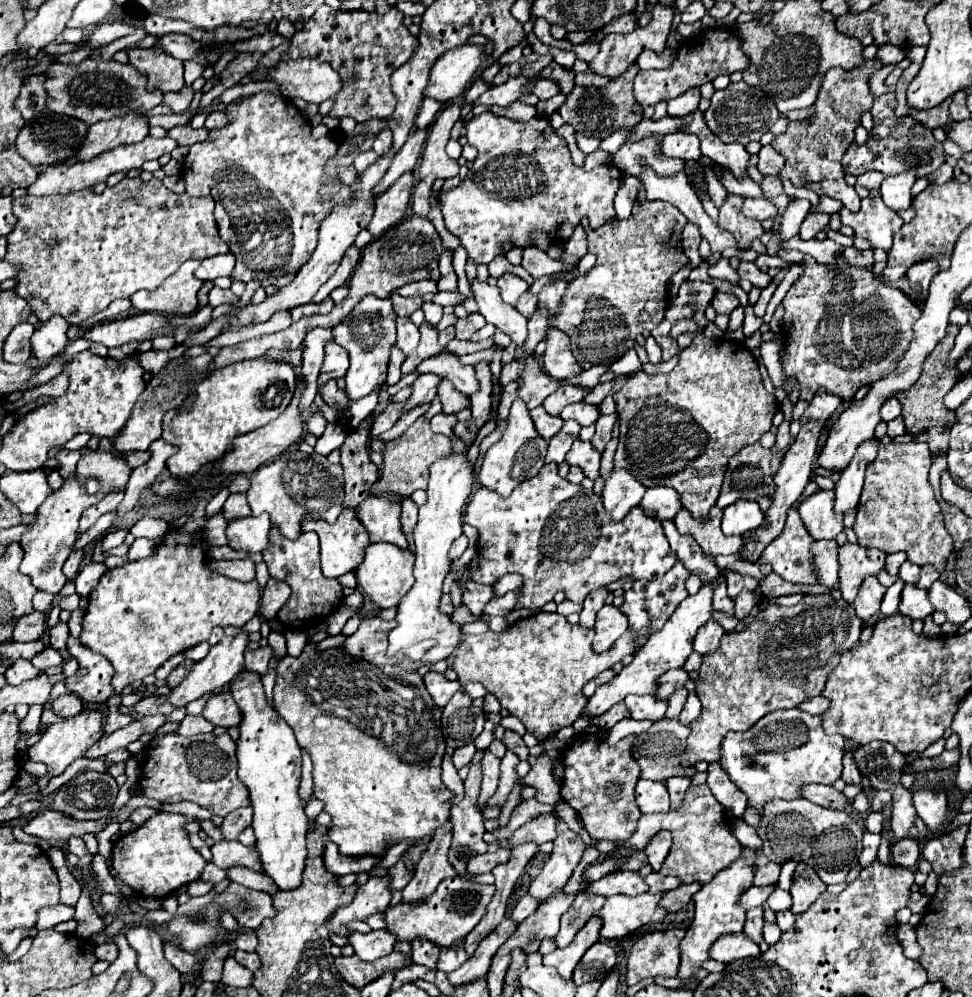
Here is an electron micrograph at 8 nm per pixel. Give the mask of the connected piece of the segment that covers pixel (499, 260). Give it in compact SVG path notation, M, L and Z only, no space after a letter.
M498 255L498 257L488 265L490 277L500 277L500 275L504 275L506 271L512 271L512 267L514 267L514 265L510 265L504 255Z

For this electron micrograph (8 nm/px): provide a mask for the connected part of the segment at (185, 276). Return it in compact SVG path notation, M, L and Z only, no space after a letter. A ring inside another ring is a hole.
M190 259L182 267L162 281L154 291L138 291L130 297L132 305L140 312L160 313L160 315L190 315L198 307L198 291L202 281L194 277L200 261Z

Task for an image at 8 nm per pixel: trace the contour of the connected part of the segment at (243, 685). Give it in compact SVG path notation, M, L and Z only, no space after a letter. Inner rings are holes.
M242 671L232 683L230 693L240 707L240 739L236 741L238 777L250 791L250 803L254 809L252 829L256 833L256 847L262 855L264 873L280 889L296 889L302 879L306 861L306 833L308 817L298 797L298 785L302 775L302 749L296 743L290 725L274 711L266 701L262 681L258 673Z

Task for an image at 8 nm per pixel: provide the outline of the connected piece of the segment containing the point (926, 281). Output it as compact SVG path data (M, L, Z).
M928 259L928 261L922 261L922 263L916 263L914 267L910 267L910 271L906 273L910 283L918 283L922 287L922 297L928 295L928 287L930 287L930 281L932 277L940 271L938 263L934 263L934 259Z

